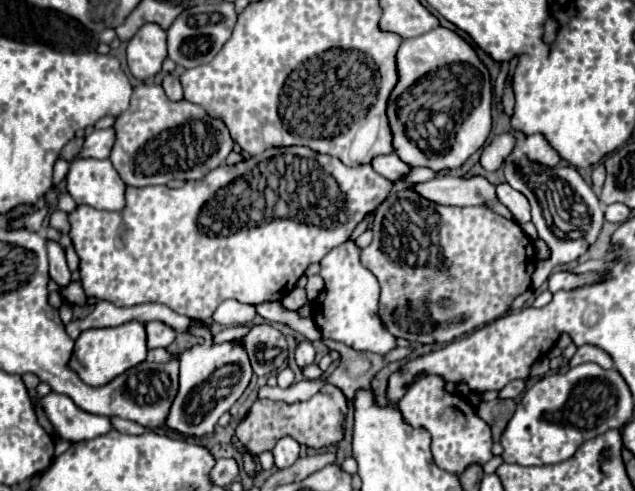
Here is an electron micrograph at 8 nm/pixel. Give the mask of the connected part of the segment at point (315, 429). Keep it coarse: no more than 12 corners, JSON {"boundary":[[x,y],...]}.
{"boundary":[[338,386],[306,402],[256,400],[236,426],[254,452],[276,440],[322,448],[344,436]]}

